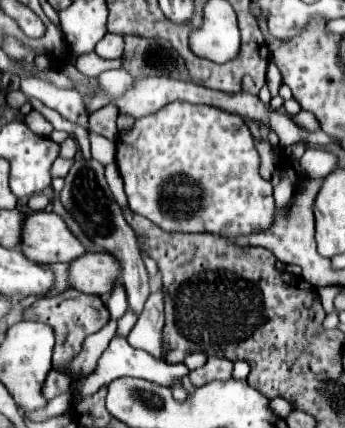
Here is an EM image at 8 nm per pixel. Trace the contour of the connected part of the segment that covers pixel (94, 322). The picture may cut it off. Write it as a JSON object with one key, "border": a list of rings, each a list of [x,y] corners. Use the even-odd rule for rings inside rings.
{"border":[[[68,289],[52,297],[40,297],[34,305],[30,305],[24,311],[24,319],[32,321],[34,317],[36,321],[42,321],[54,329],[54,335],[56,335],[56,345],[52,355],[54,367],[66,367],[80,353],[84,339],[100,331],[110,321],[109,311],[98,295],[84,295],[76,289]]]}

